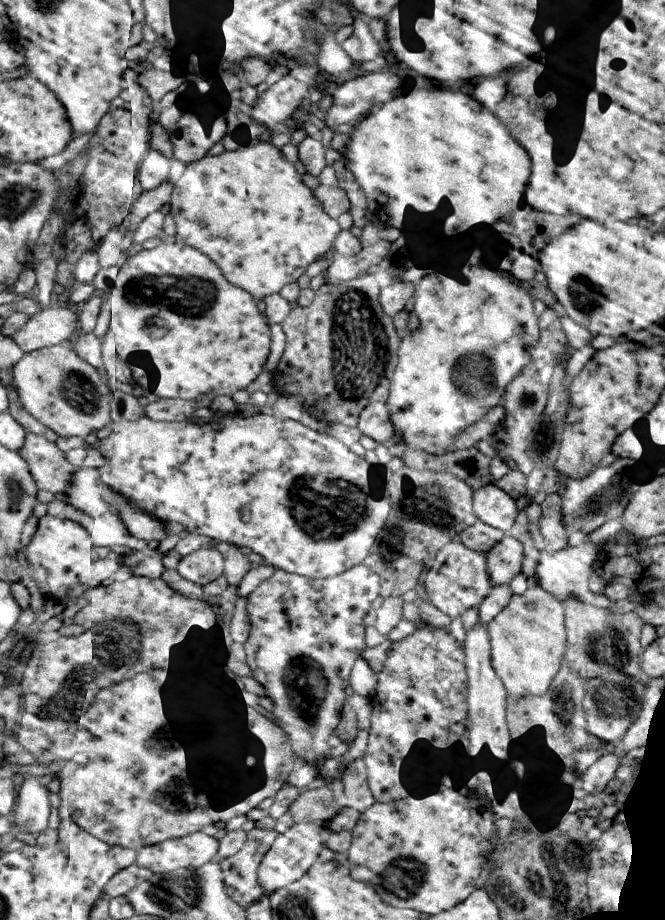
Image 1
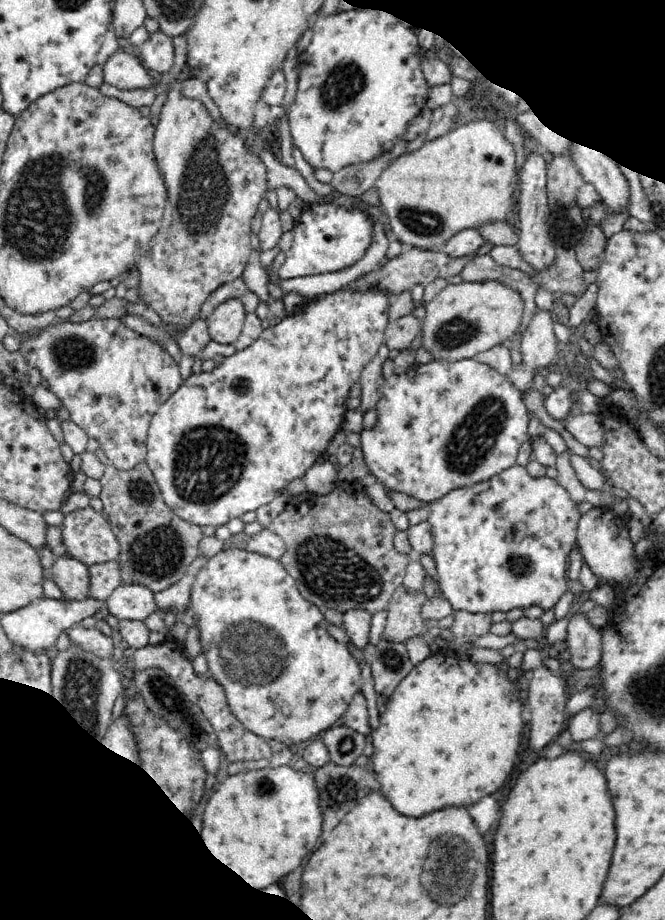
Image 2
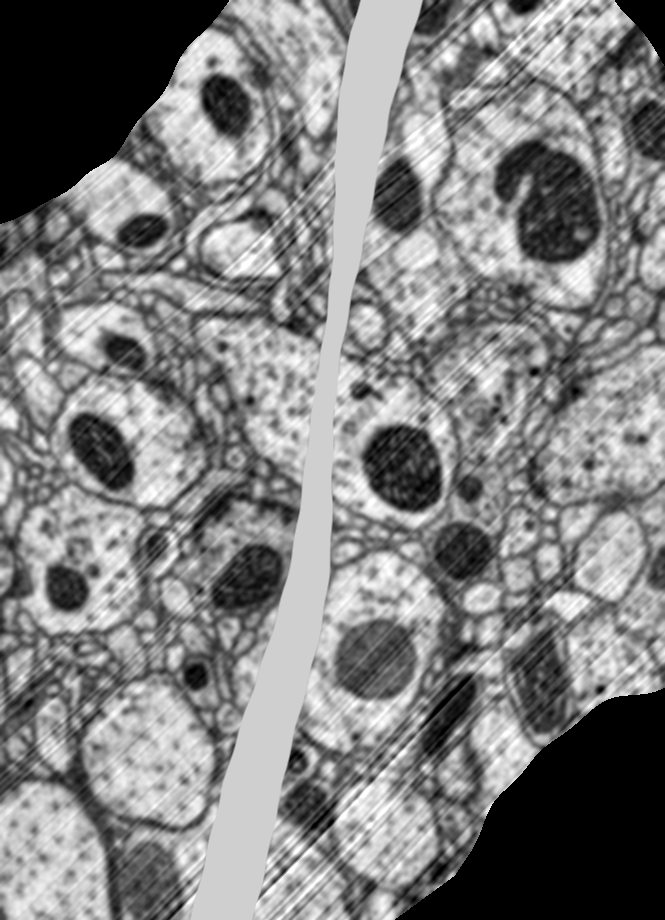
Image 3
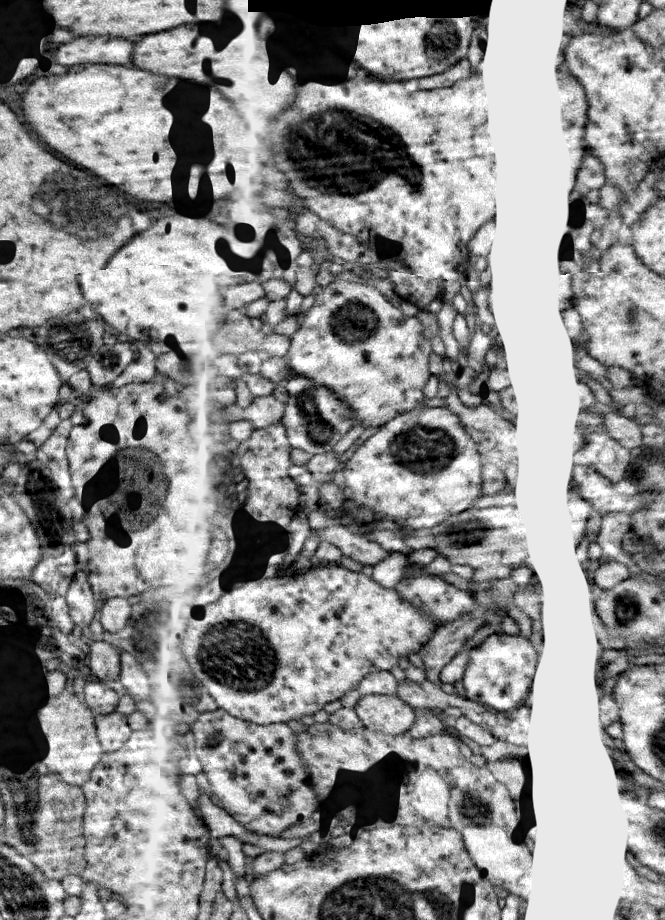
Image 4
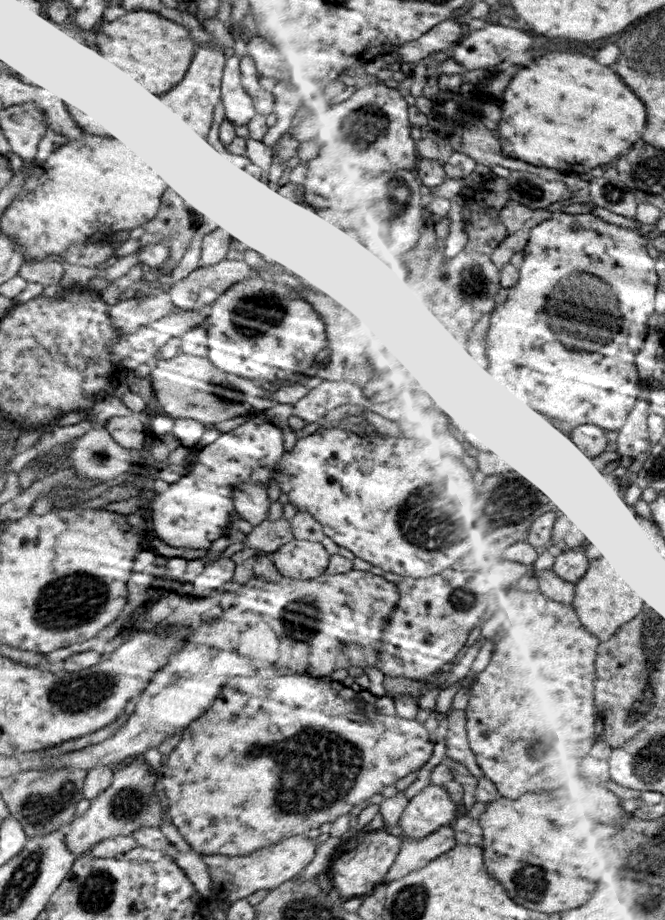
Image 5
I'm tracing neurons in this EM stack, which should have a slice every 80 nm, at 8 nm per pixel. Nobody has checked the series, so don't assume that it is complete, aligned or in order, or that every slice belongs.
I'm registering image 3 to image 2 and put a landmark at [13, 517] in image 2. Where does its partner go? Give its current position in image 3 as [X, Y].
[597, 507]

